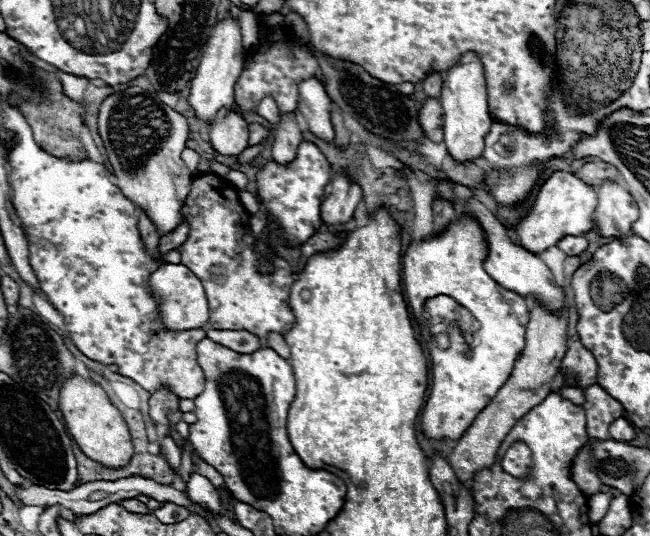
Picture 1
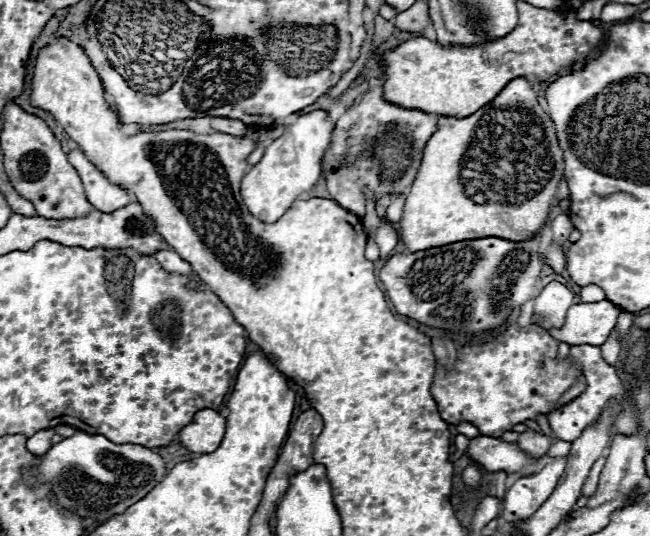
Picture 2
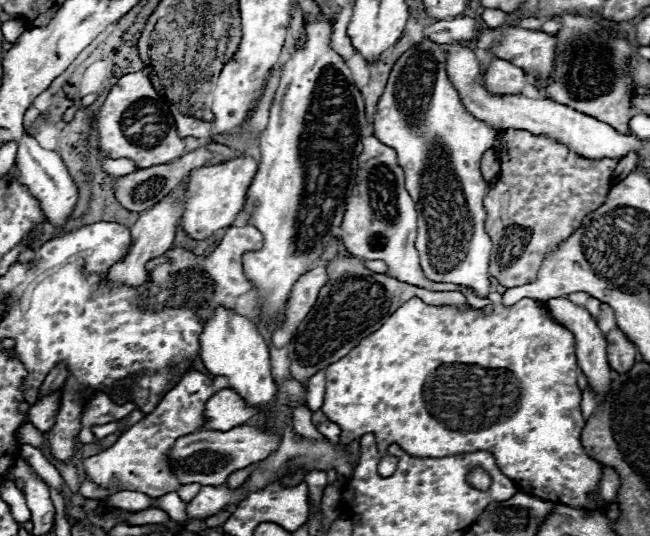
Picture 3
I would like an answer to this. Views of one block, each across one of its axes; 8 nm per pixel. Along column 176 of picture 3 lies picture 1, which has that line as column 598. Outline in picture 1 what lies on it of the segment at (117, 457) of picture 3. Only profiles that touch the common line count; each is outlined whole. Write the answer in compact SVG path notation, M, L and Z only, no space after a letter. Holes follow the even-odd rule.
M590 384L586 388L582 388L584 392L584 412L586 412L586 430L590 438L598 438L598 440L608 440L608 426L624 416L624 406L608 396L608 392L604 392L604 388L600 388L600 384ZM588 444L576 454L576 458L572 460L572 468L570 468L570 476L572 480L576 482L576 486L586 494L594 494L600 490L602 482L598 480L598 476L590 470L588 466L588 458L590 458L590 450L588 450Z

